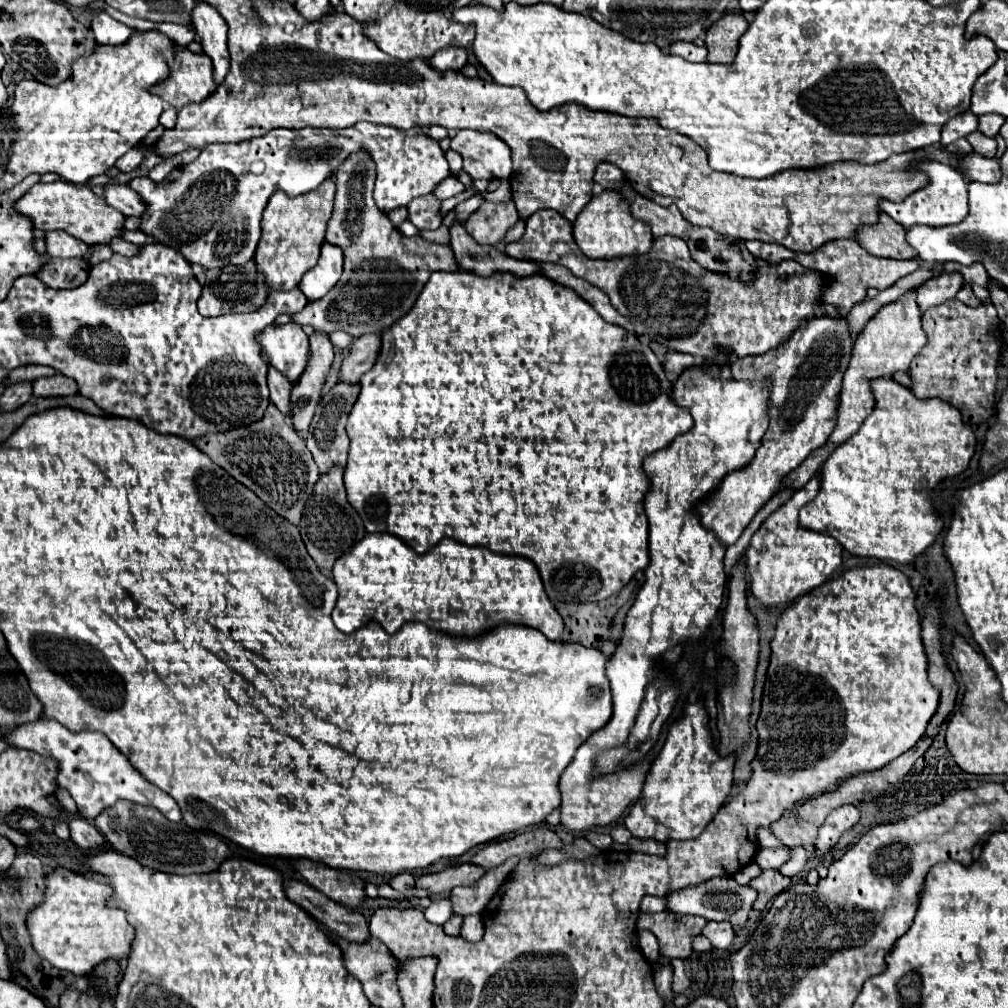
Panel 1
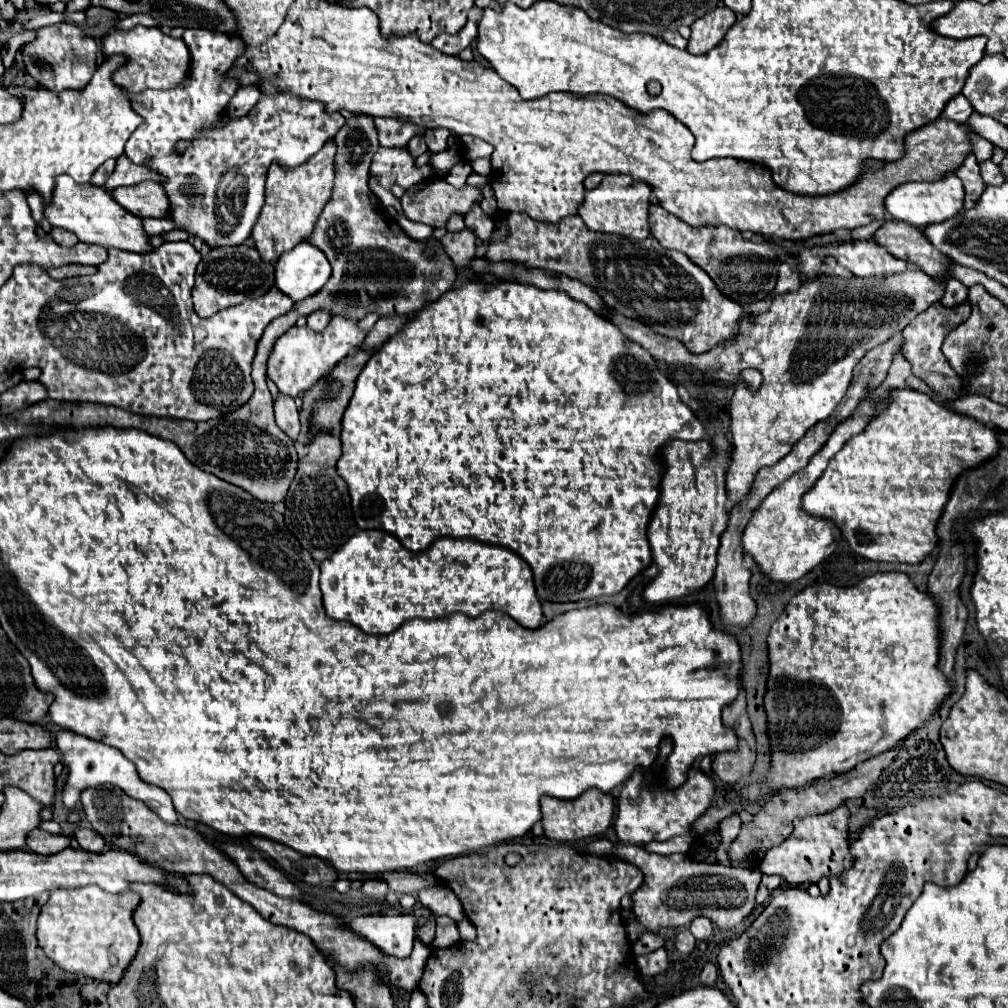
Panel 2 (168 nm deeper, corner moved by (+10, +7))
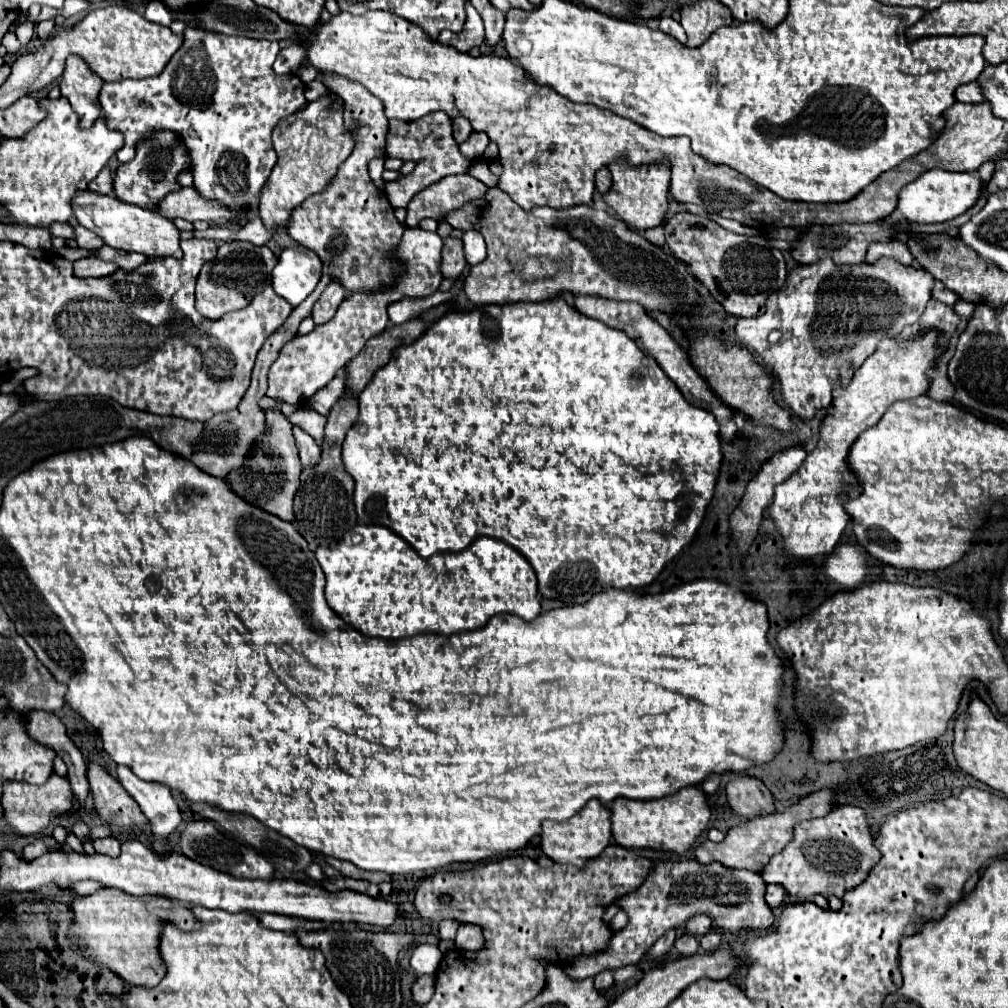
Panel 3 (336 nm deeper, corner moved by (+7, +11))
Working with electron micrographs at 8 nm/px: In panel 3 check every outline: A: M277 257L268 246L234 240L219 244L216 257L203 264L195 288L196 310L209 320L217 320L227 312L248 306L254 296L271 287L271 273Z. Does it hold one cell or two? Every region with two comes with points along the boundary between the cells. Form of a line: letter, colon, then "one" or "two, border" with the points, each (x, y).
A: one

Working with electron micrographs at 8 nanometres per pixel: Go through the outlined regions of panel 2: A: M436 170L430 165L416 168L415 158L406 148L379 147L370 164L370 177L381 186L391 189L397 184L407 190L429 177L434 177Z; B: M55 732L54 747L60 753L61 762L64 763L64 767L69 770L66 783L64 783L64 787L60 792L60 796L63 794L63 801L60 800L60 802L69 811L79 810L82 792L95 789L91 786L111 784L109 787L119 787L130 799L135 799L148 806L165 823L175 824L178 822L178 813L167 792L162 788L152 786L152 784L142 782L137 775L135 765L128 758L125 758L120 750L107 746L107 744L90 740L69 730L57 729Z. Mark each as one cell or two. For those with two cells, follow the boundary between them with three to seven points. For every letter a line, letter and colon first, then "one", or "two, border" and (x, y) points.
A: one
B: one

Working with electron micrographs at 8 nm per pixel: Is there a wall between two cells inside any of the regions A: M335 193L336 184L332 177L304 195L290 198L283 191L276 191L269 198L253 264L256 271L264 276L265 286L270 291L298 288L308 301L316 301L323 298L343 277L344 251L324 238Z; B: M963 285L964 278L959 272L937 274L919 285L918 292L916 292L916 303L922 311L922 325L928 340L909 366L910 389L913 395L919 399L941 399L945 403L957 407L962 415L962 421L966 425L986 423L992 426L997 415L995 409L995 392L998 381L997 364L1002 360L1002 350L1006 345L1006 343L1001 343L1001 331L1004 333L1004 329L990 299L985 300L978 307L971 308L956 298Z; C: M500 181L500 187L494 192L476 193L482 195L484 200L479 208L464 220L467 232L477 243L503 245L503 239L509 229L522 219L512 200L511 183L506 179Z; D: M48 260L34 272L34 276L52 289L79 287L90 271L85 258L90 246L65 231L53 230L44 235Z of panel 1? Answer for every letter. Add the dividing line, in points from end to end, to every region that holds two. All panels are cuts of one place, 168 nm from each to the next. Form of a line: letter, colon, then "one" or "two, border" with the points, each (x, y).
A: two, border (325, 241), (320, 246), (316, 262), (300, 279), (298, 287)
B: two, border (955, 298), (948, 298), (938, 304), (931, 305), (922, 312)
C: two, border (484, 200), (492, 200), (494, 202), (511, 200)
D: two, border (48, 257), (82, 257), (84, 259)

